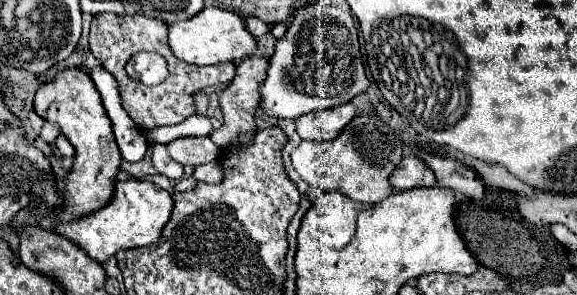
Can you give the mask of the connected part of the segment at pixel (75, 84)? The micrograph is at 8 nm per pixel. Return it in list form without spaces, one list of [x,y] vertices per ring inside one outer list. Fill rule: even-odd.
[[[82,68],[60,70],[52,82],[46,82],[38,88],[34,96],[34,112],[44,120],[58,124],[62,134],[76,148],[74,166],[66,178],[66,188],[64,188],[66,216],[82,216],[82,212],[102,208],[102,204],[106,204],[106,200],[110,198],[114,176],[118,174],[122,156],[112,134],[112,122],[106,116],[100,94],[88,72],[84,72]],[[92,190],[94,198],[104,198],[104,200],[92,200]]]

